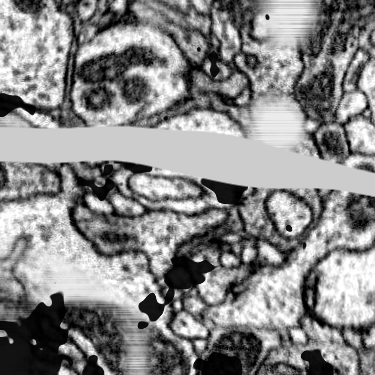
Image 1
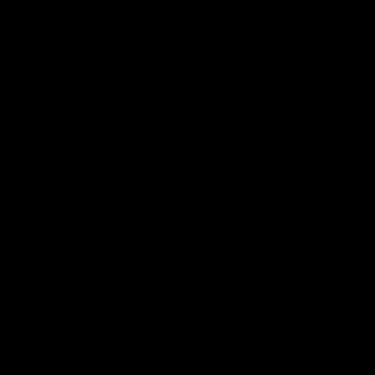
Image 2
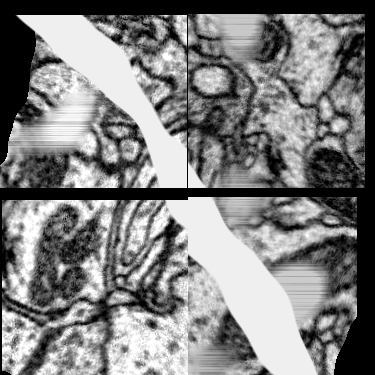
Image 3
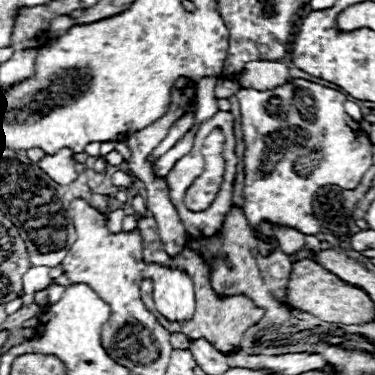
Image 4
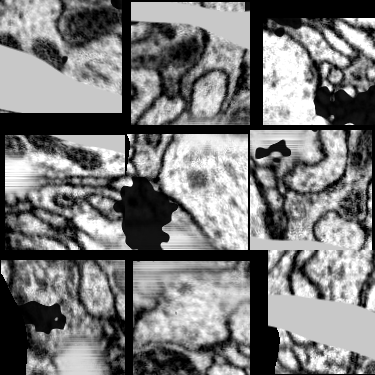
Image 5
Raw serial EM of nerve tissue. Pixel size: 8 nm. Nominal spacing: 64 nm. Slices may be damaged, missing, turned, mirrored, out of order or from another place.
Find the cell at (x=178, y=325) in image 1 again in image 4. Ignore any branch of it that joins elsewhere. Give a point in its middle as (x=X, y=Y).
(x=62, y=168)

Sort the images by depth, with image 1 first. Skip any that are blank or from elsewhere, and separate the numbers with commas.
1, 3, 4, 5

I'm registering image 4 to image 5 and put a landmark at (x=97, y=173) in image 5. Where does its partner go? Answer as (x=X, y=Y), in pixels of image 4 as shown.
(x=244, y=179)

